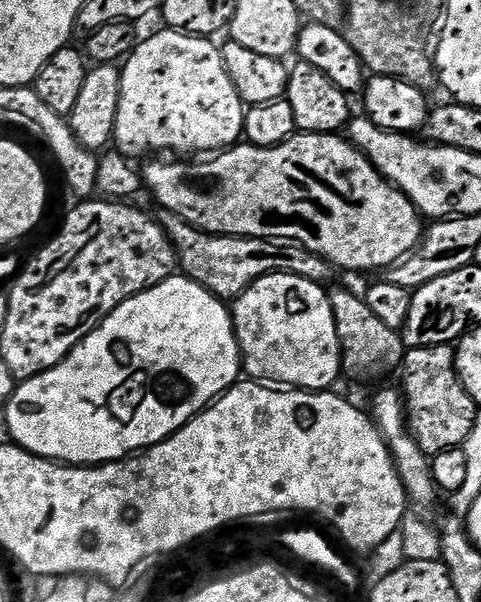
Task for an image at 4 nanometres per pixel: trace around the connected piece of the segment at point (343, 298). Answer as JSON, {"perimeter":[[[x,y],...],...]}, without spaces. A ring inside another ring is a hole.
{"perimeter":[[[330,288],[328,292],[334,322],[338,331],[341,352],[341,369],[351,381],[368,382],[376,380],[401,367],[404,360],[405,347],[401,333],[397,329],[383,325],[370,306],[350,290]]]}

